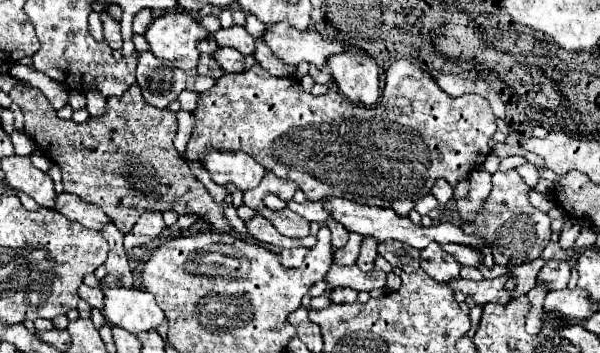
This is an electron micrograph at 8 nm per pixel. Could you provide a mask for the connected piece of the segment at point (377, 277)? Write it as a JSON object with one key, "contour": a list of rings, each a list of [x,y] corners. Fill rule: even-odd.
{"contour":[[[381,255],[375,259],[375,269],[365,275],[357,265],[349,265],[349,267],[341,267],[341,265],[333,265],[329,269],[329,273],[325,275],[325,281],[329,285],[329,289],[337,289],[337,287],[351,287],[355,291],[371,291],[375,287],[383,289],[385,287],[385,277],[387,273],[391,273],[393,267],[389,261],[385,261]]]}

